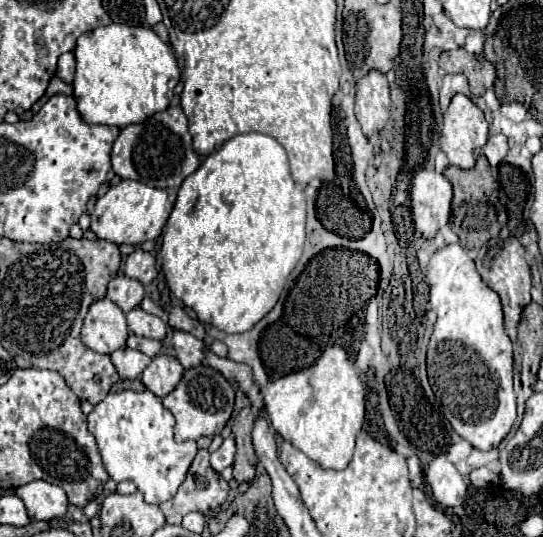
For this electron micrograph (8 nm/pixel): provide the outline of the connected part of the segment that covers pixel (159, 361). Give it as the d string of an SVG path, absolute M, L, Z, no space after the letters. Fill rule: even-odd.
M159 354L143 370L141 380L147 386L147 390L151 390L155 396L163 398L177 386L177 382L181 380L181 374L183 374L183 366L179 364L177 358L167 356L167 354Z

